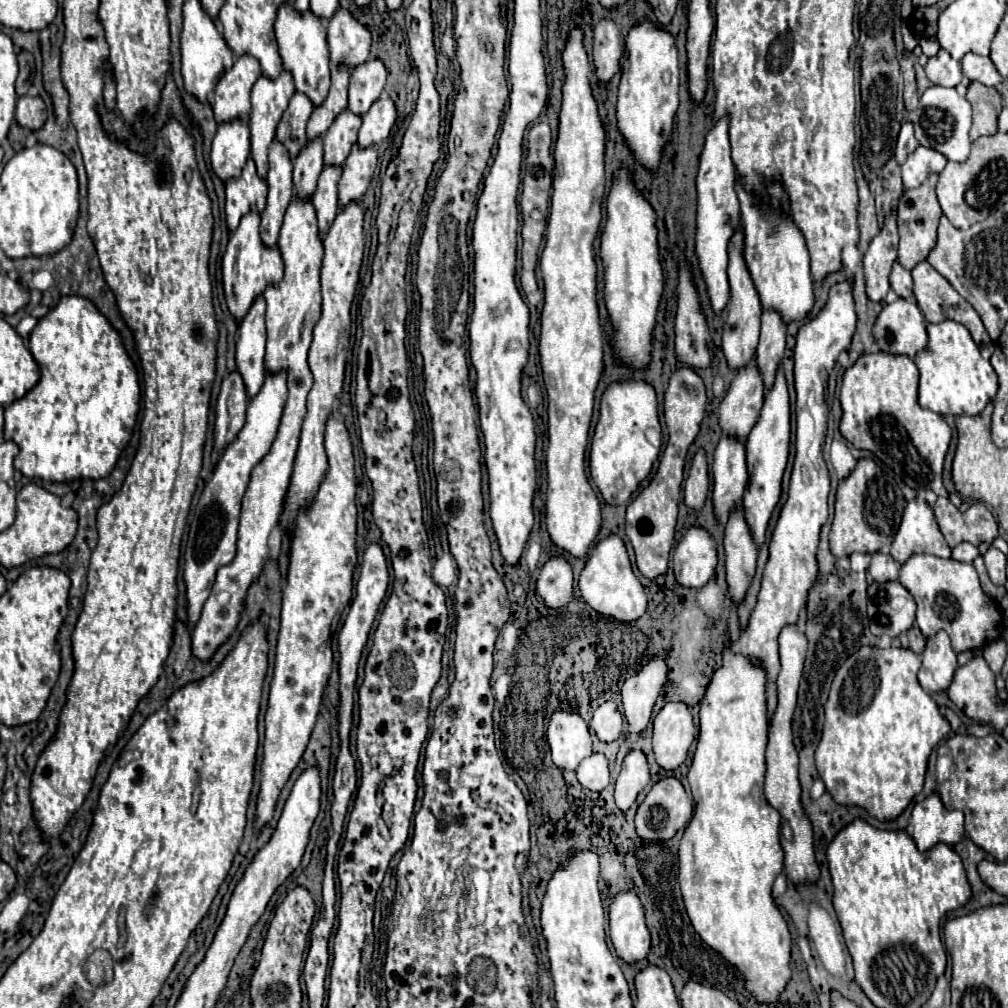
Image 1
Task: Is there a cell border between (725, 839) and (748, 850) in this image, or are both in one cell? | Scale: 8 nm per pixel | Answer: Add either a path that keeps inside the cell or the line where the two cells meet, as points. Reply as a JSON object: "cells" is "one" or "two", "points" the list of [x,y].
{"cells":"one","points":[[737,842]]}

